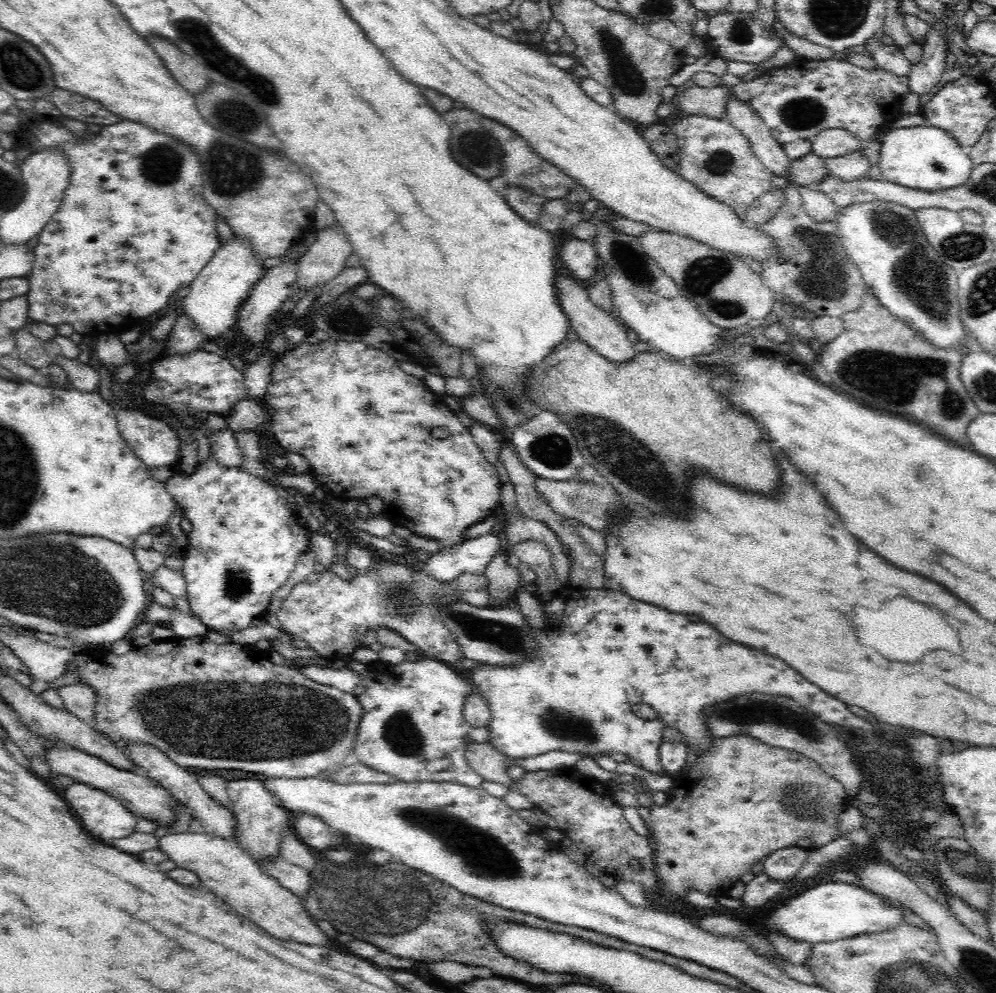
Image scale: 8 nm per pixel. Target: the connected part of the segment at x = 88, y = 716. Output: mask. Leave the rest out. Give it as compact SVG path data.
M79 682L60 687L57 691L63 700L65 710L86 723L94 722L97 694L91 686Z

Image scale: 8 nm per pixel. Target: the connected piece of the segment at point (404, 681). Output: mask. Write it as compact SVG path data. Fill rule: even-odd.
M418 657L416 661L403 661L406 663L404 670L388 670L384 676L384 682L376 680L374 674L366 670L362 674L355 673L348 667L348 659L336 659L332 667L322 665L305 665L297 667L299 671L310 680L315 680L318 684L333 686L347 693L354 693L361 704L363 713L359 722L358 734L353 748L352 758L356 762L364 763L366 766L380 772L394 774L396 782L420 782L436 781L453 782L463 784L472 788L480 787L483 780L467 761L466 736L472 738L472 742L488 743L490 733L487 727L475 729L466 723L463 717L464 702L466 696L470 696L473 691L478 692L470 680L462 678L457 674L450 664L440 661L437 658ZM362 686L364 690L356 694L356 688ZM436 758L450 758L450 766L446 770L430 772L428 762Z

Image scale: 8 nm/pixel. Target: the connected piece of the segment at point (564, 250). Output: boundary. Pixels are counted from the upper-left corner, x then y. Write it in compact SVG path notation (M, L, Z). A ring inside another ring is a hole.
M573 238L558 250L559 264L571 272L581 282L590 280L598 270L598 253L591 239Z

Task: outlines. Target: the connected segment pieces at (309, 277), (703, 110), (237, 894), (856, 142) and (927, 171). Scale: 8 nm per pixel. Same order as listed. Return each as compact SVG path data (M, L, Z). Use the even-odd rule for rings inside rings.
M338 225L317 231L316 240L299 258L296 292L305 293L316 284L327 283L336 278L346 267L346 259L352 252L352 245Z
M695 85L677 95L675 103L684 116L700 115L722 119L726 114L726 102L731 87L726 85L710 88Z
M167 834L158 841L160 849L176 867L196 873L202 888L214 892L226 904L230 904L238 914L250 918L268 934L284 940L294 940L302 944L330 946L320 928L312 922L312 916L303 908L302 900L284 888L279 880L268 876L254 859L231 841L210 834Z
M830 128L818 133L811 140L811 152L824 157L836 158L860 149L861 140L842 128Z
M927 124L914 128L889 128L880 138L881 178L911 189L941 191L963 185L974 168L972 159L950 133Z

